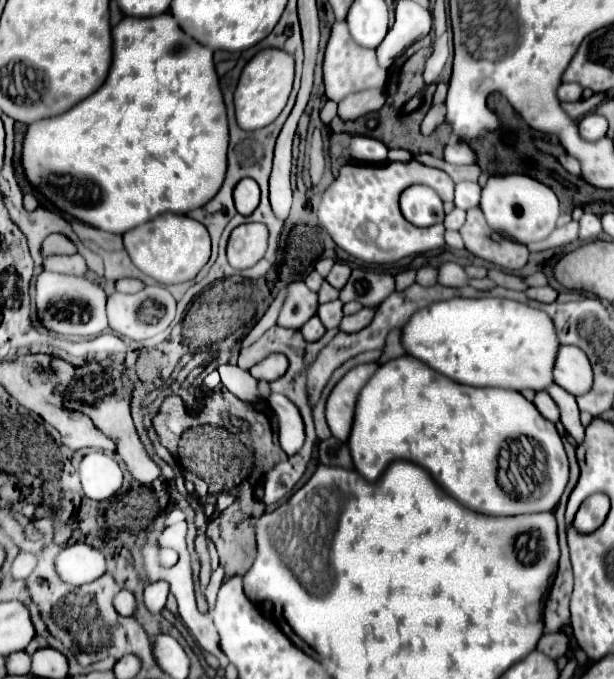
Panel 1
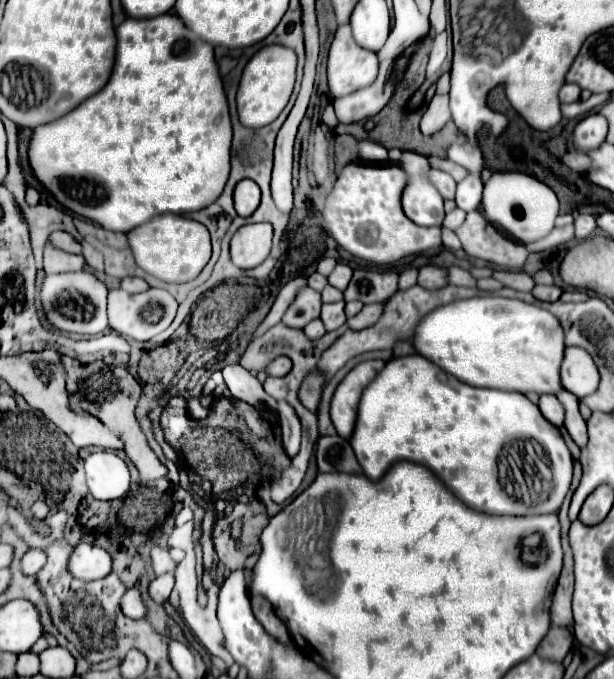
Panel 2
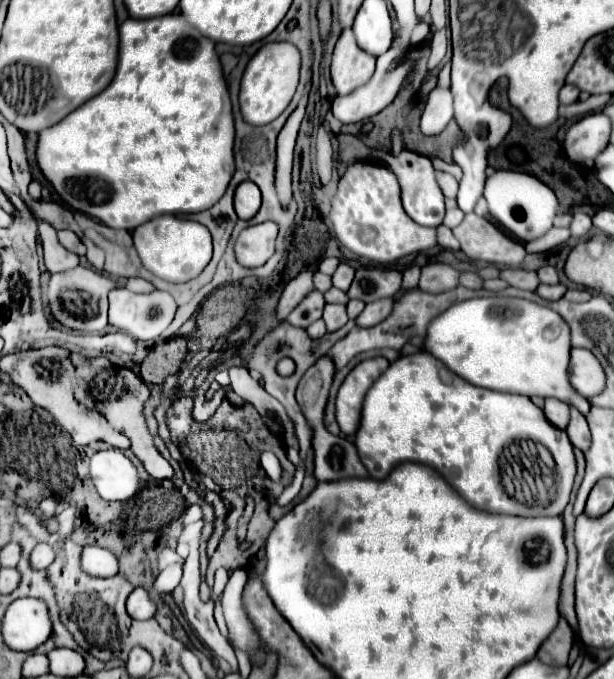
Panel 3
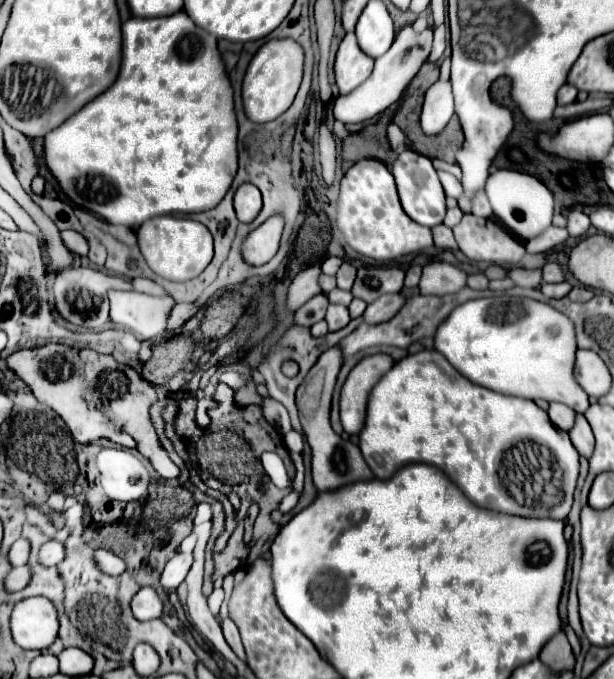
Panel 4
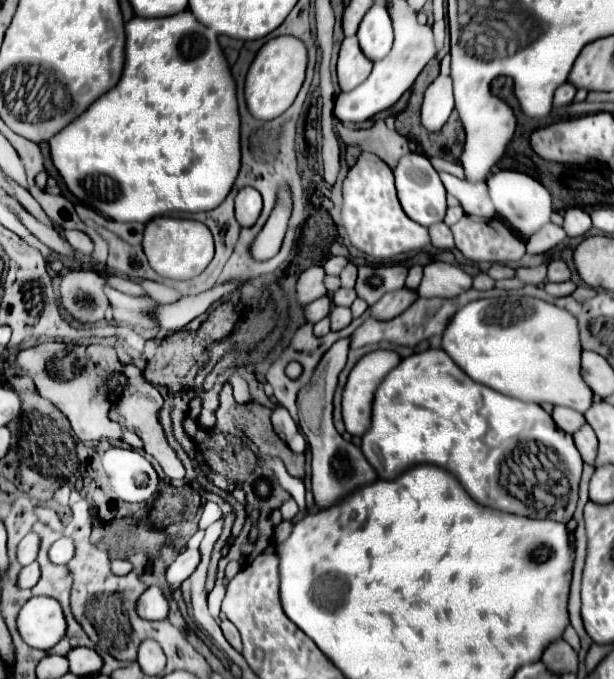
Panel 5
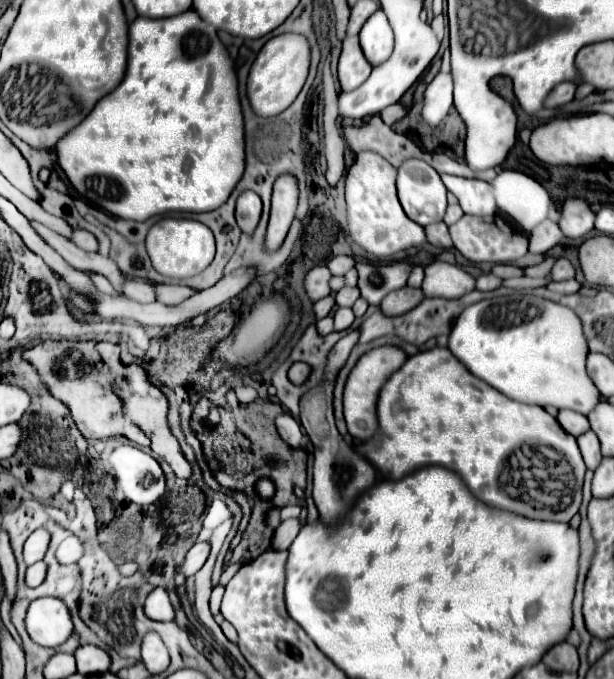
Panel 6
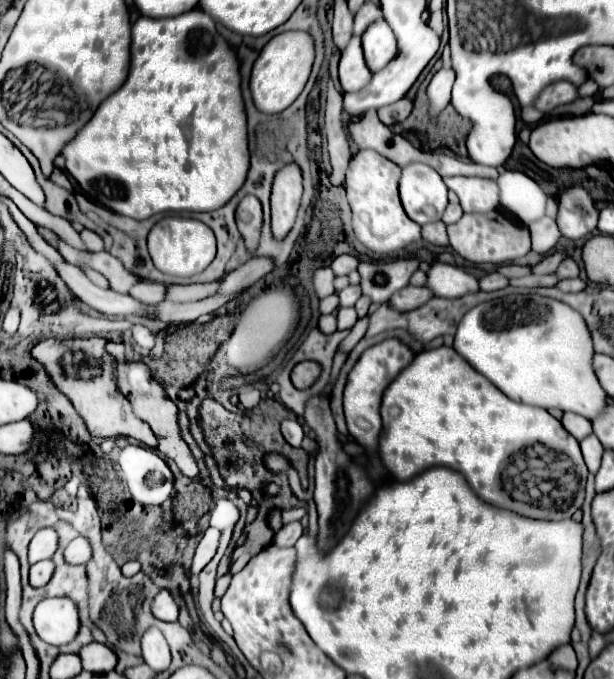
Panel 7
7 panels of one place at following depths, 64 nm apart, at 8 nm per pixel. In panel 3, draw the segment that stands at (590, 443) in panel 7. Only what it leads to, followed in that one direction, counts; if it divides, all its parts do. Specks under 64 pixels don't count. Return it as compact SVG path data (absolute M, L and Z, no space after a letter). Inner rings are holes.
M570 408L570 410L572 410L572 418L570 418L570 424L566 428L568 438L574 444L574 448L586 452L590 448L590 428L588 428L588 422L576 408Z

